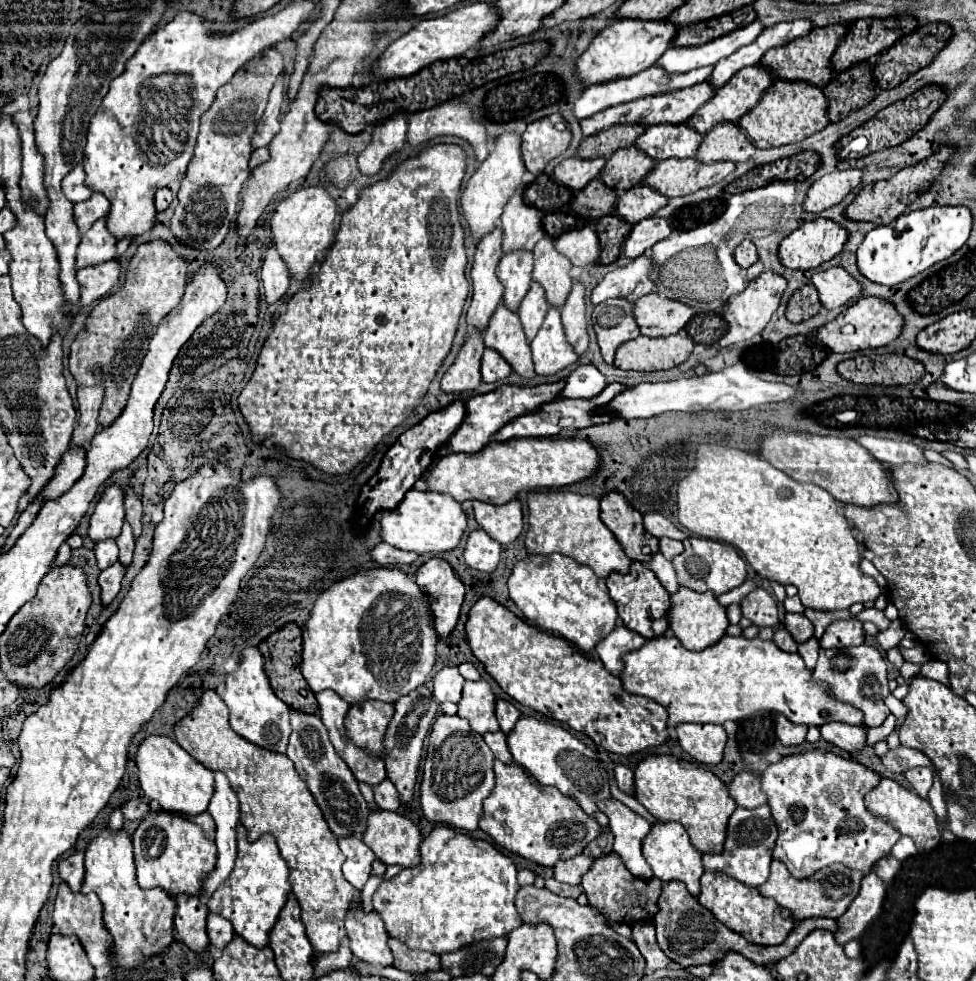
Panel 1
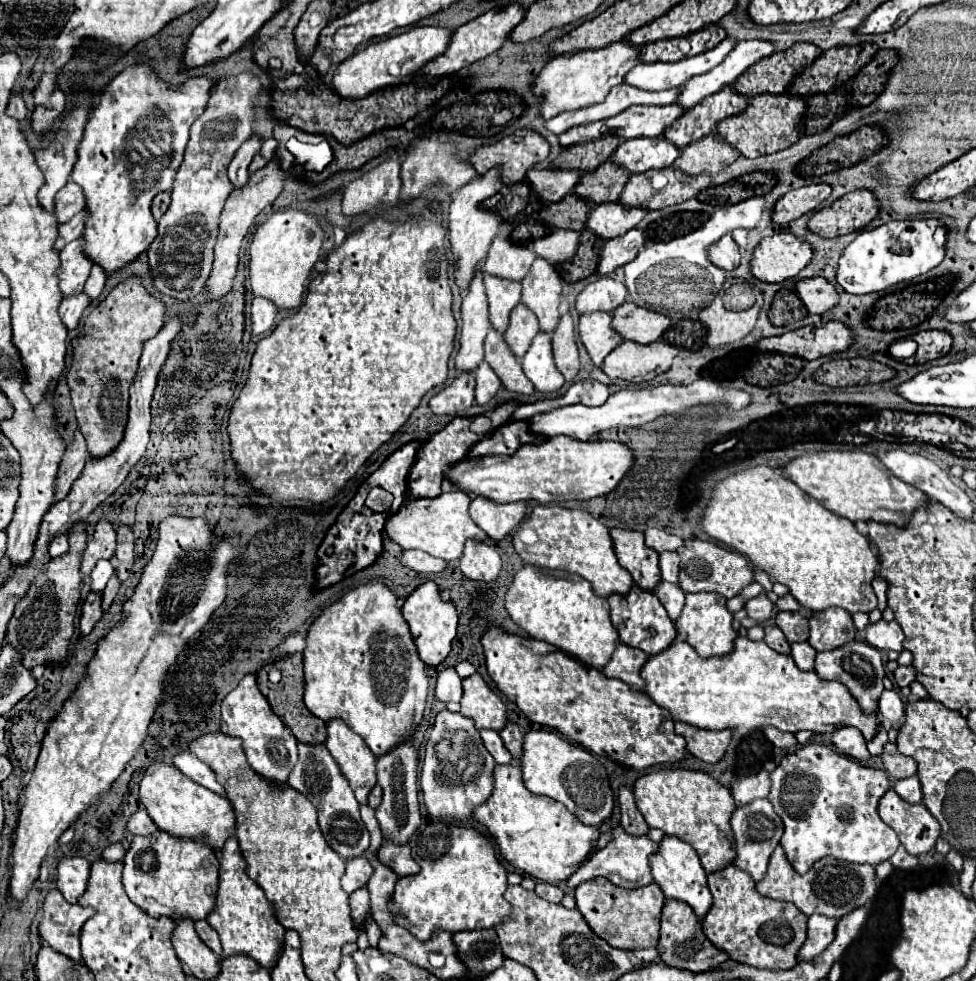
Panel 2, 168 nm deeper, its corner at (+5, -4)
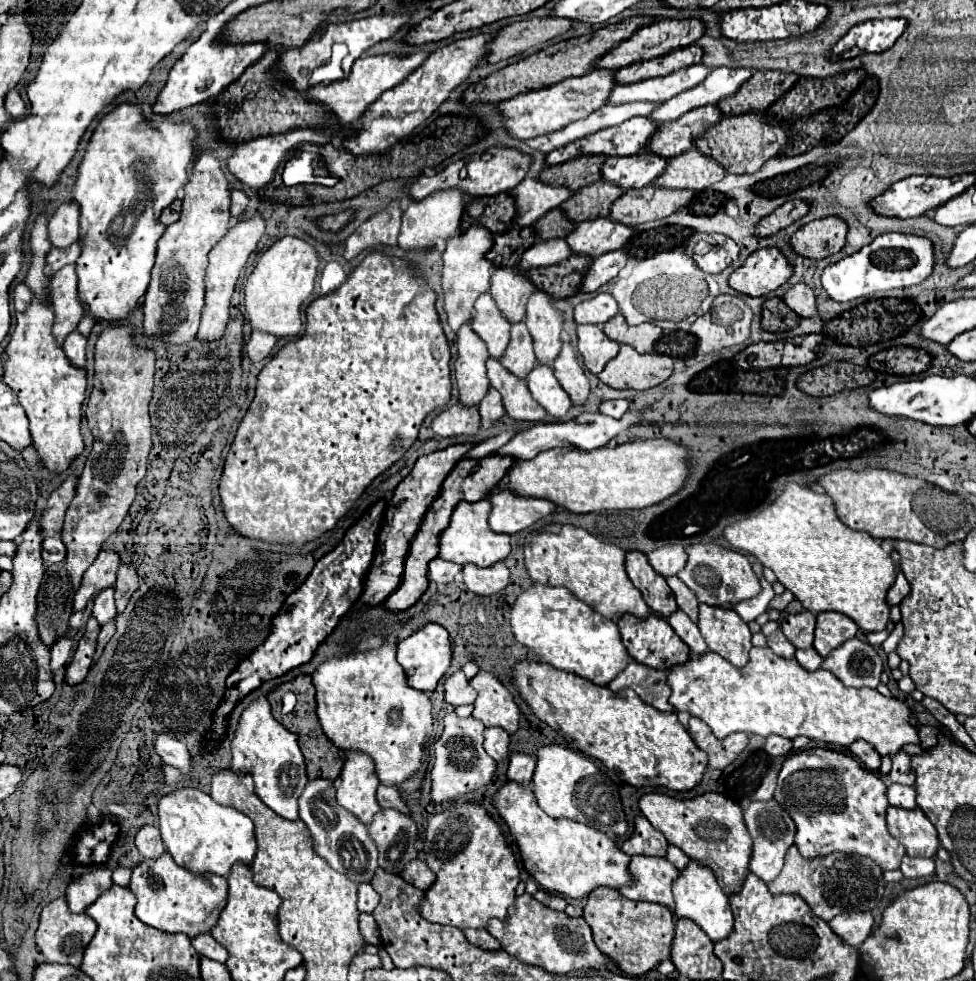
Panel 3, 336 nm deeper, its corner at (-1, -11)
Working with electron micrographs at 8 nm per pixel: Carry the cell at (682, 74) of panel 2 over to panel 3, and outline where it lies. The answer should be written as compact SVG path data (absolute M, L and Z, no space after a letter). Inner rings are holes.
M696 64L690 68L682 68L680 72L668 74L668 76L656 76L652 80L632 82L632 84L618 84L610 94L610 104L626 104L626 102L666 102L674 96L678 96L684 90L690 90L692 86L706 80L706 76L712 72L712 66Z

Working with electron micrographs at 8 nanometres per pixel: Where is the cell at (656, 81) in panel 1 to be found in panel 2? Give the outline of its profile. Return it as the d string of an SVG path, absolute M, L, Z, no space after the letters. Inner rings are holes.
M626 83L614 87L604 103L590 105L586 109L562 113L562 117L552 117L546 121L546 129L554 135L564 133L570 127L576 125L586 125L594 121L602 121L608 117L614 117L628 109L630 105L672 105L678 97L680 89L666 89L666 91L644 91L644 89L634 89Z

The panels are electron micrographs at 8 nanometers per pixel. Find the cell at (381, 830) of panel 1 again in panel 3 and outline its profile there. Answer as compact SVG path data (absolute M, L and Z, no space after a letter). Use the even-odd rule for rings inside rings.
M410 860L408 864L406 864L406 868L404 868L404 872L402 872L402 878L406 880L406 882L410 882L412 886L416 886L416 888L420 888L420 890L426 890L428 886L432 886L432 882L434 882L434 872L422 862L422 860Z

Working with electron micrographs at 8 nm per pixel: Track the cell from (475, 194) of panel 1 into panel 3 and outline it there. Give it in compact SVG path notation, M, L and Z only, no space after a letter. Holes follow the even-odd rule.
M468 228L468 232L456 232L456 236L448 238L442 262L442 288L444 288L444 310L448 314L448 322L454 332L470 320L474 302L480 294L488 292L490 288L490 274L492 274L492 264L484 260L484 252L492 248L492 236L484 232L484 228Z

